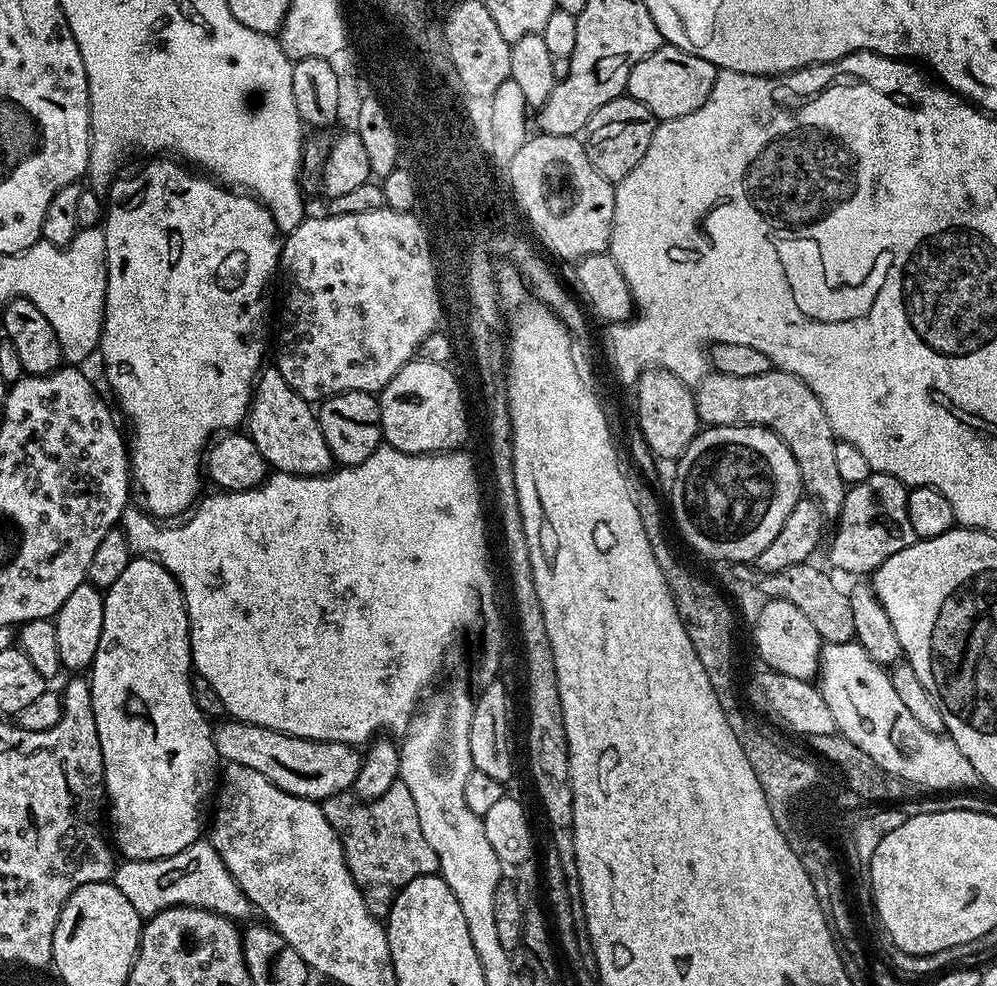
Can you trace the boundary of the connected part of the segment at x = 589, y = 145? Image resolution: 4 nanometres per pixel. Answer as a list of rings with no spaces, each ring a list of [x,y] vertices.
[[[625,94],[617,100],[606,102],[588,120],[588,126],[582,133],[582,143],[586,158],[590,158],[590,166],[602,174],[602,178],[619,182],[642,162],[642,154],[646,154],[650,146],[650,138],[654,138],[654,130],[657,126],[657,119],[642,102],[632,99]]]

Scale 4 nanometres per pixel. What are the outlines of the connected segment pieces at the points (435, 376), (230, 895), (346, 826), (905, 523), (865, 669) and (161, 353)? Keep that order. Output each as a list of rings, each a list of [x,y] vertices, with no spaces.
[[[413,358],[408,364],[390,378],[390,382],[379,393],[380,430],[387,447],[397,448],[415,456],[450,452],[461,447],[460,444],[468,436],[468,412],[464,409],[464,392],[456,381],[448,364],[435,364],[423,358]]]
[[[201,838],[196,843],[186,846],[186,850],[178,850],[170,858],[161,860],[124,860],[114,868],[114,883],[126,898],[130,898],[130,906],[138,910],[141,918],[156,916],[163,908],[205,908],[217,912],[220,916],[237,918],[246,909],[243,890],[234,882],[230,870],[222,862],[222,858],[214,850],[207,839]]]
[[[397,782],[377,800],[361,800],[352,790],[339,792],[323,800],[322,807],[326,822],[334,826],[342,842],[350,874],[373,916],[387,917],[396,896],[407,884],[439,869],[438,854],[434,854],[434,846],[422,834],[414,794],[405,784]]]
[[[873,472],[866,482],[851,485],[845,491],[840,515],[835,517],[836,533],[828,548],[828,560],[840,572],[876,571],[890,554],[906,550],[916,543],[914,526],[910,526],[910,514],[906,514],[909,489],[901,480],[890,474]]]
[[[824,644],[821,647],[818,687],[826,706],[830,706],[830,714],[834,714],[836,732],[854,742],[858,750],[870,754],[882,770],[909,780],[914,786],[975,789],[972,787],[978,784],[978,777],[974,766],[970,766],[970,758],[958,750],[951,738],[941,738],[937,733],[918,726],[902,698],[898,698],[891,675],[874,662],[860,644]]]
[[[152,158],[149,160],[152,161],[142,165],[137,172],[132,172],[129,176],[121,175],[113,180],[106,192],[106,215],[102,221],[102,227],[104,229],[104,252],[108,256],[108,285],[106,286],[104,325],[100,335],[98,356],[104,359],[104,372],[108,375],[108,384],[112,387],[112,392],[116,395],[116,400],[120,403],[120,408],[124,411],[129,426],[132,427],[132,440],[130,436],[131,495],[135,503],[149,516],[168,518],[164,516],[176,516],[179,512],[184,511],[187,513],[201,495],[202,457],[209,443],[208,436],[215,437],[225,430],[239,429],[236,427],[239,424],[241,427],[248,419],[248,410],[252,407],[254,385],[258,379],[258,373],[266,364],[264,351],[268,348],[268,283],[271,282],[272,275],[277,275],[278,272],[282,240],[278,235],[278,229],[270,210],[255,196],[221,186],[215,179],[175,159]]]

